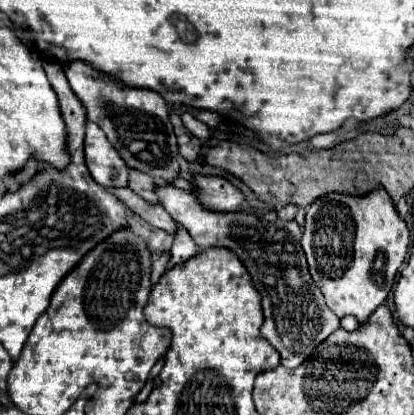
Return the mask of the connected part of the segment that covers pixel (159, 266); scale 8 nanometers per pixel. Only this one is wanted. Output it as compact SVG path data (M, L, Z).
M165 253L161 259L157 259L157 261L151 265L151 285L155 285L155 283L159 281L159 277L161 277L161 275L163 275L163 271L165 271L167 261L169 261L169 255Z

